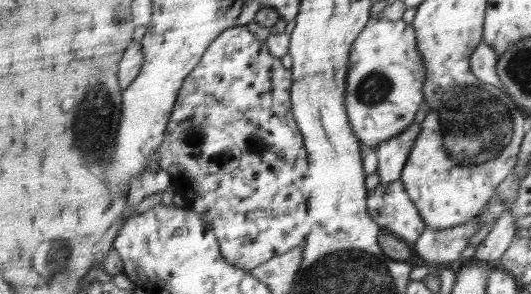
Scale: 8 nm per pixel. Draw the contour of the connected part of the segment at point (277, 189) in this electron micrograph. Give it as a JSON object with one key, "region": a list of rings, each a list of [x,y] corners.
{"region":[[[249,22],[245,25],[235,25],[224,30],[208,46],[197,67],[185,77],[180,88],[175,106],[167,127],[165,127],[165,137],[159,145],[157,152],[153,153],[152,158],[159,162],[161,171],[168,173],[170,184],[188,202],[188,206],[201,215],[201,218],[208,222],[213,228],[215,238],[219,243],[219,250],[223,258],[232,265],[237,265],[242,269],[251,270],[267,262],[269,259],[284,255],[288,250],[300,247],[309,233],[309,228],[305,225],[307,218],[307,200],[309,199],[309,182],[306,181],[307,169],[309,168],[309,158],[305,148],[303,134],[292,115],[292,104],[290,90],[292,86],[292,76],[289,69],[285,69],[282,60],[272,56],[266,45],[267,37],[270,35],[270,28],[259,26],[257,22]]]}

